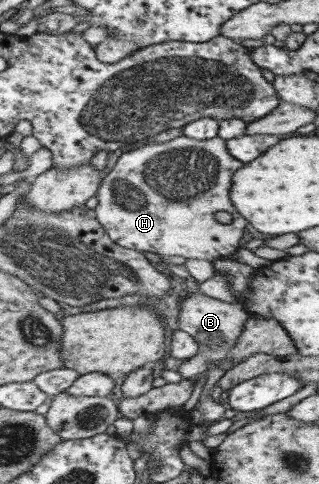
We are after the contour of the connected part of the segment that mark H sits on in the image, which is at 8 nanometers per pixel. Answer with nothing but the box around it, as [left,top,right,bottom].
[95,135,249,260]

